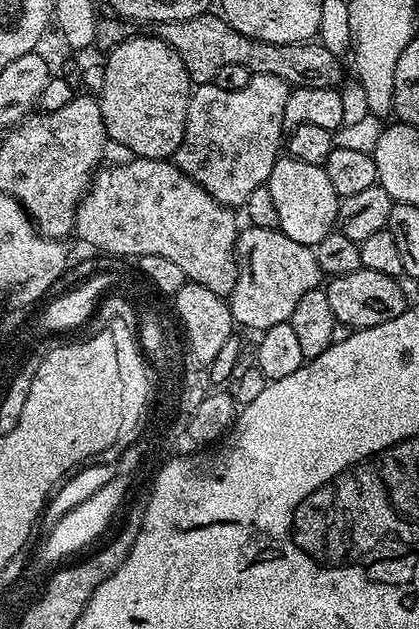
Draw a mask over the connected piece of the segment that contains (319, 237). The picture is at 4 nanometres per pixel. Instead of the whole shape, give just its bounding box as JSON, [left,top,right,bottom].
[267,155,339,246]

